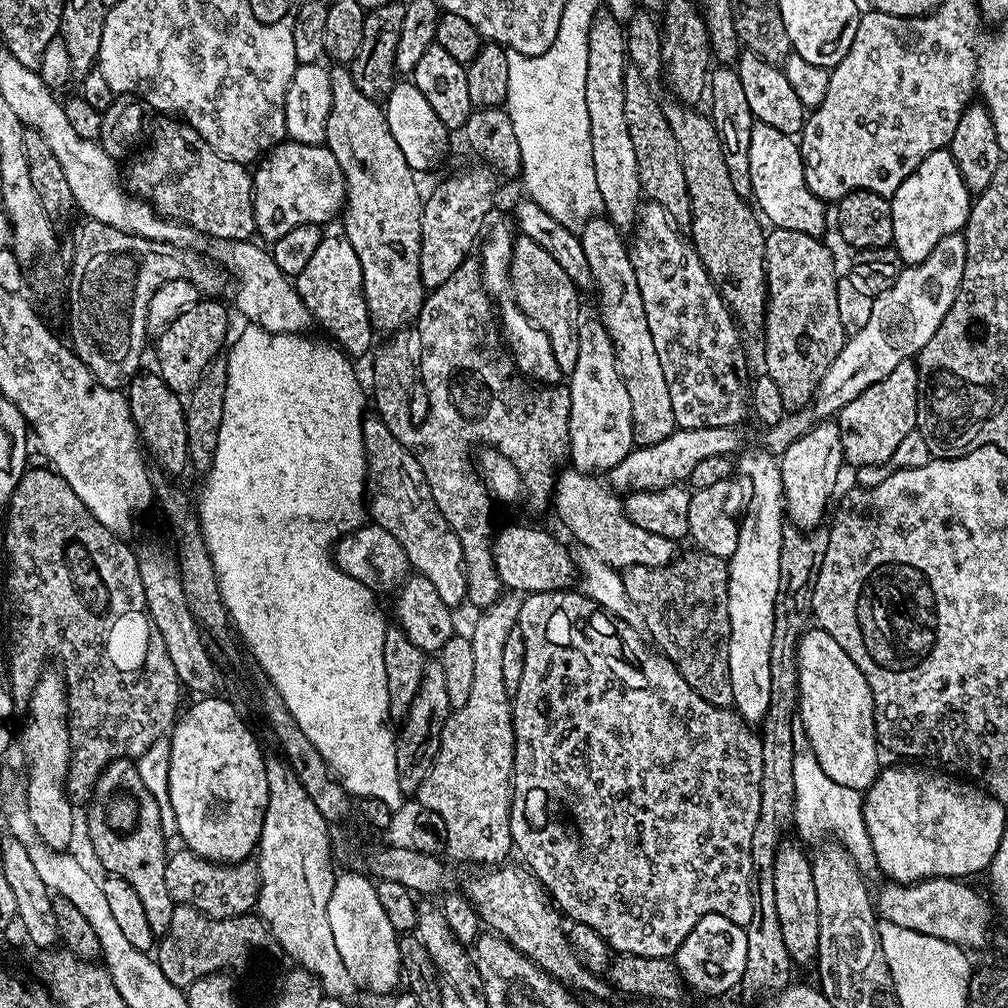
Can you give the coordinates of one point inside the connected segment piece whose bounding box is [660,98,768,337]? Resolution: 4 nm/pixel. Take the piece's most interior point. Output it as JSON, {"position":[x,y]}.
{"position":[726,231]}

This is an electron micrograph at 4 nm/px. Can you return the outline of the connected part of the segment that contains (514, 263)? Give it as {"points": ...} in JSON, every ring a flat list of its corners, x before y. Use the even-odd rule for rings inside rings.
{"points":[[517,235,510,244,512,257,506,260,508,266,508,287,512,299,536,327,550,338,550,347,554,350,554,359,558,362,561,373,570,374,578,362,578,330,581,289,567,276,565,270,537,242,524,235]]}

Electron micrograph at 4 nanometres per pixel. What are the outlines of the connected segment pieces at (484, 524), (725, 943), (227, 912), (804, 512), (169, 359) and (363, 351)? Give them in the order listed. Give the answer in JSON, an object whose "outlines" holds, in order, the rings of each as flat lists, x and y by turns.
{"outlines":[[[475,258,464,260,458,270,454,270,454,274,450,274,450,278,446,278,446,282,442,282,442,286,431,289,425,295,424,305,420,308,420,314,414,321,414,329,420,335,420,352,418,348,418,376,422,381,422,388,428,391,428,417,423,421,417,421,412,428,412,440,401,440,402,446,413,454,421,466,421,475,429,490,432,492,432,498,437,504,437,510,441,512,443,518,453,528,454,534,458,536,458,540,462,546,462,554,464,555,464,574,465,584,468,587,467,603,469,605,477,604,477,609,483,610,494,601,500,599,502,595,502,585,496,567,492,562,492,545,490,541,494,536,494,527,492,528,492,504,493,497,490,495,487,487,482,483,481,477,472,473,472,468,468,465,468,447,476,440,481,440,481,445,491,446,496,451,501,452,512,465,516,467,520,475,520,482,526,496,529,496,536,504,544,504,553,499,554,489,556,487,556,477,560,463,565,463,566,457,569,455,568,450,568,419,570,418,570,390,567,386,537,386,535,383,529,382,522,375,519,368,516,367,516,361,512,358,512,353,506,347,506,341,502,335,501,325,498,323,498,312,494,307,494,301,489,296,487,290,484,289,484,272,482,267]],[[706,914,686,934,682,946,676,951,674,961,685,985,704,996,723,997,723,992,731,990,744,979,746,970,746,931,738,927,730,918,722,918,722,914]],[[173,851,166,862,166,887,174,903,190,906,215,920,246,916,255,909,260,893,260,873,255,863,215,864,193,852,179,851]],[[835,419,815,423,797,441,790,443,785,452,778,456,778,463,784,491,784,511,791,527,801,530,819,529,823,525,820,523,824,515,827,512,829,515,830,505,837,495,836,483,840,480,840,467,846,464,839,423]],[[201,298,197,304,190,306,190,310,178,314,178,318,174,318,174,322,166,325,163,332,155,337,155,367,158,369,158,375,166,382,166,386,170,386,170,390,177,394,190,394,198,378,202,378,202,374,210,366,212,359,221,355,229,339,227,336,227,310,216,301,216,298]],[[321,235,318,250,314,250,310,262,306,262,306,267,295,276,294,285,301,301,308,307,311,319,320,323,349,357,369,355,374,329,364,297,364,275,354,246,350,246,344,235]]]}

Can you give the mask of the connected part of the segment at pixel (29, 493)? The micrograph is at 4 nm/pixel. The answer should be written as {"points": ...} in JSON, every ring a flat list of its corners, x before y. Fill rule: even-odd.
{"points":[[43,466,44,468,32,468,29,467,25,471,23,478,18,482,18,486,14,490,12,495,12,500,15,504,7,509,6,515,8,515,9,524,4,528,4,544,8,547,8,564,6,566,6,600,8,602,8,632,6,634,6,654,8,656,8,677,6,677,6,682,9,686,9,692,12,696,12,703,16,706,27,705,28,700,31,698,32,691,35,688,37,677,40,676,42,672,42,666,40,663,43,662,47,656,57,656,60,659,60,665,58,665,59,671,63,675,64,685,67,688,67,702,68,702,68,732,69,732,69,742,71,744,71,760,69,762,68,775,66,777,66,789,69,797,73,801,81,802,87,801,91,797,92,791,96,788,96,779,102,774,102,770,107,764,113,764,115,760,131,760,135,761,137,758,151,753,153,751,152,743,159,738,160,735,167,733,169,729,173,727,174,721,178,716,178,708,176,712,176,703,180,700,180,692,182,693,182,685,180,679,177,678,176,672,170,666,163,666,164,668,140,668,144,664,144,659,148,656,148,632,150,636,150,621,148,618,147,611,144,607,144,587,142,586,142,578,138,574,138,556,135,551,131,552,127,548,125,541,123,539,117,538,113,532,106,530,106,526,102,526,102,522,98,522,98,518,94,518,94,514,90,514,90,510,86,510,86,506,82,502,82,498,78,498,78,494,74,494,74,490,70,490,70,486,61,478,58,473,55,472,51,467]]}

